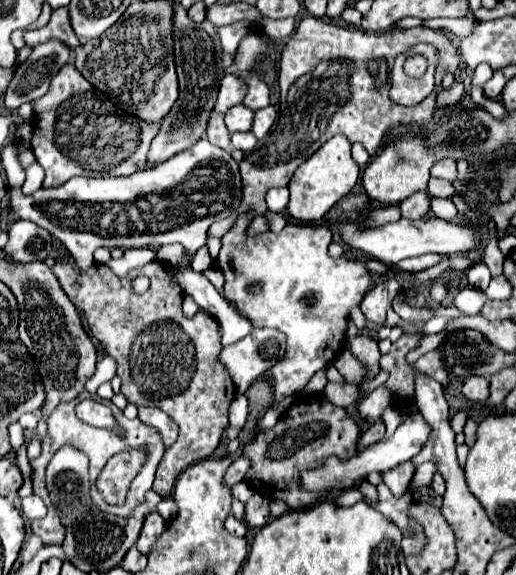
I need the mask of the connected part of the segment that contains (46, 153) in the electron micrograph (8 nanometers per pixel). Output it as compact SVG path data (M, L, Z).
M66 63L52 79L50 89L40 99L32 101L34 107L34 139L32 139L32 151L36 155L36 161L44 167L46 179L42 187L60 187L64 181L84 175L84 177L124 177L132 175L146 167L146 153L150 149L150 141L154 139L158 131L156 125L148 125L140 121L134 115L124 113L116 103L112 103L102 91L94 89L80 71L72 63Z

